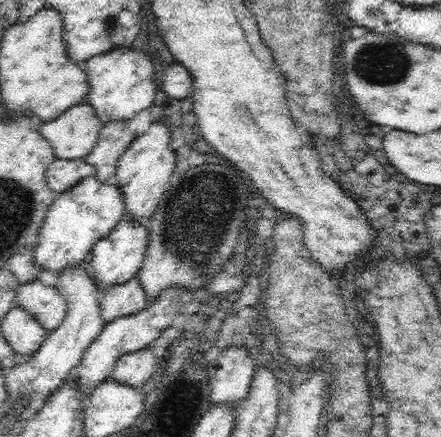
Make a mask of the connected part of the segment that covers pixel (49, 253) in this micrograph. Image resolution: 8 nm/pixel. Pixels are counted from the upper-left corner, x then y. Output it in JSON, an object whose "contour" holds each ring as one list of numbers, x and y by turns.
{"contour":[[94,174,81,179,76,186,58,194,54,203,48,208,39,231,37,244,33,247,36,264,42,270,59,274,67,268,80,266,84,261,90,259,89,256,94,247,94,243,98,239,104,239,118,225,120,219,126,213,124,194,122,194,118,185,102,183]]}

